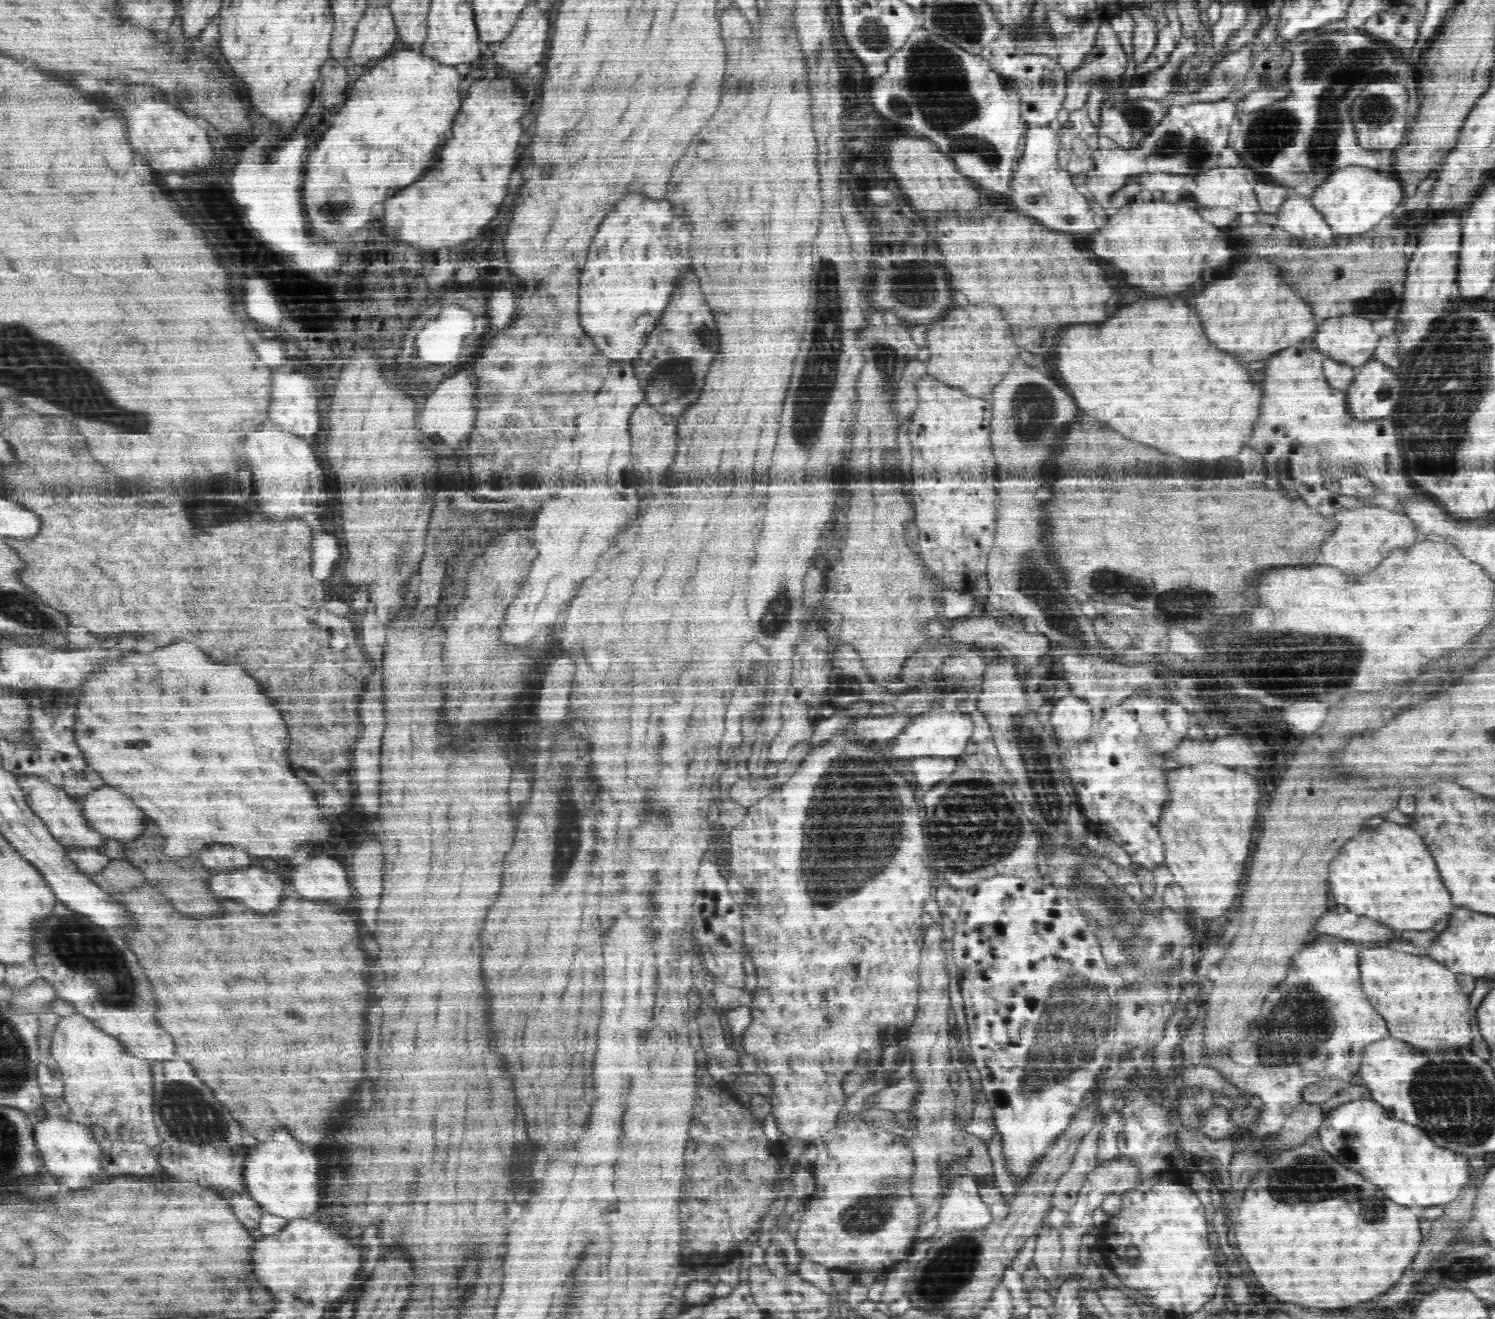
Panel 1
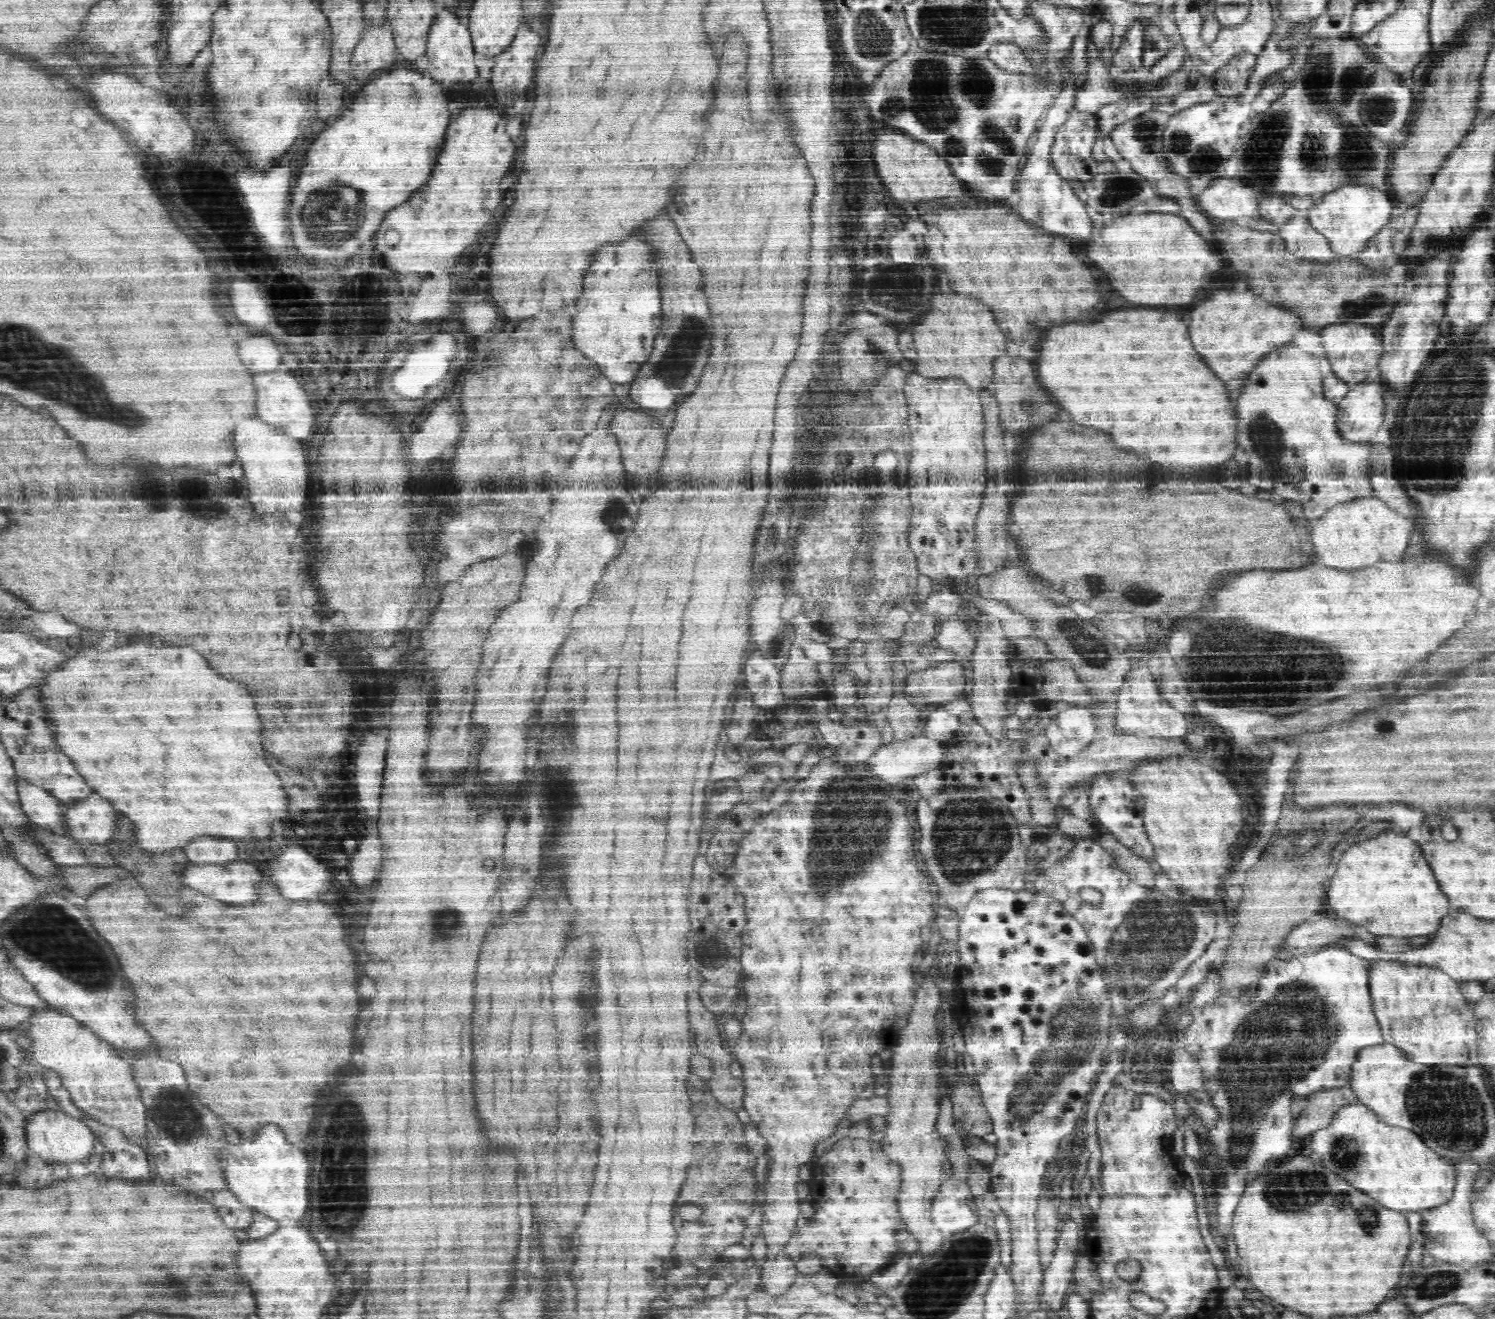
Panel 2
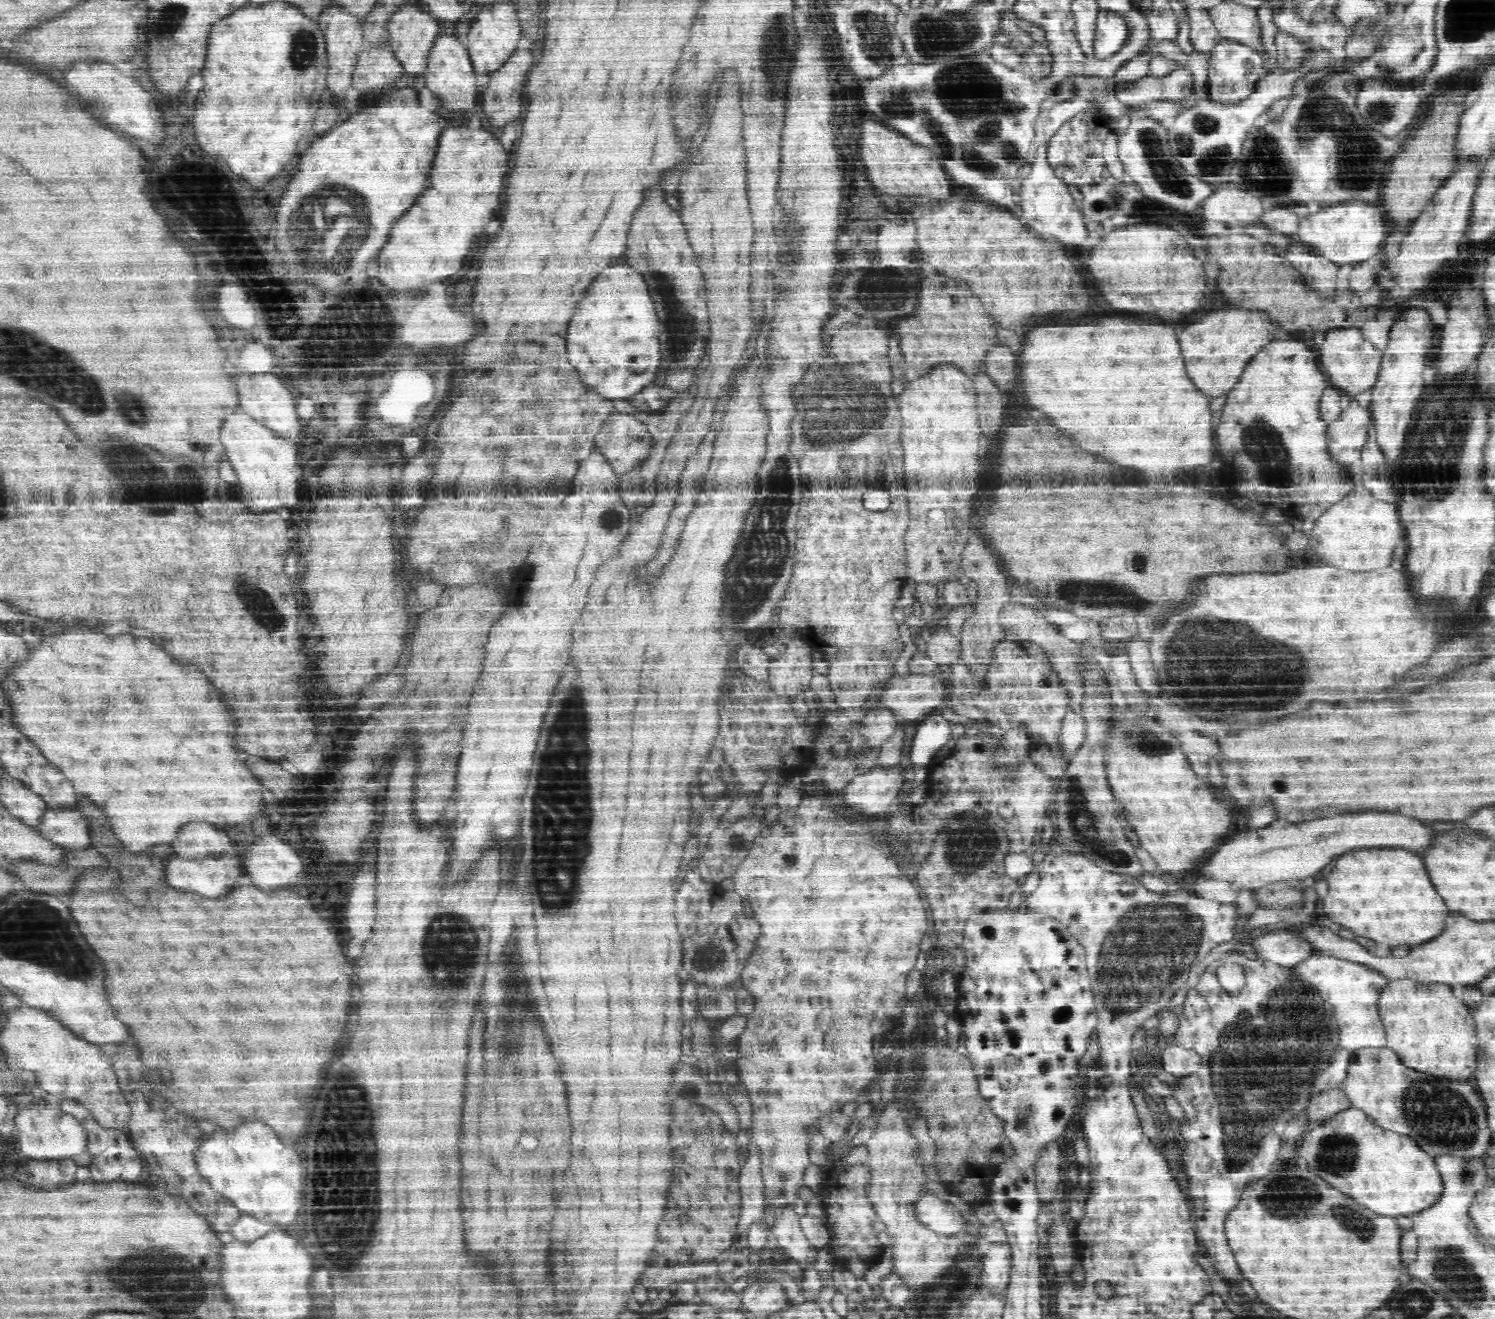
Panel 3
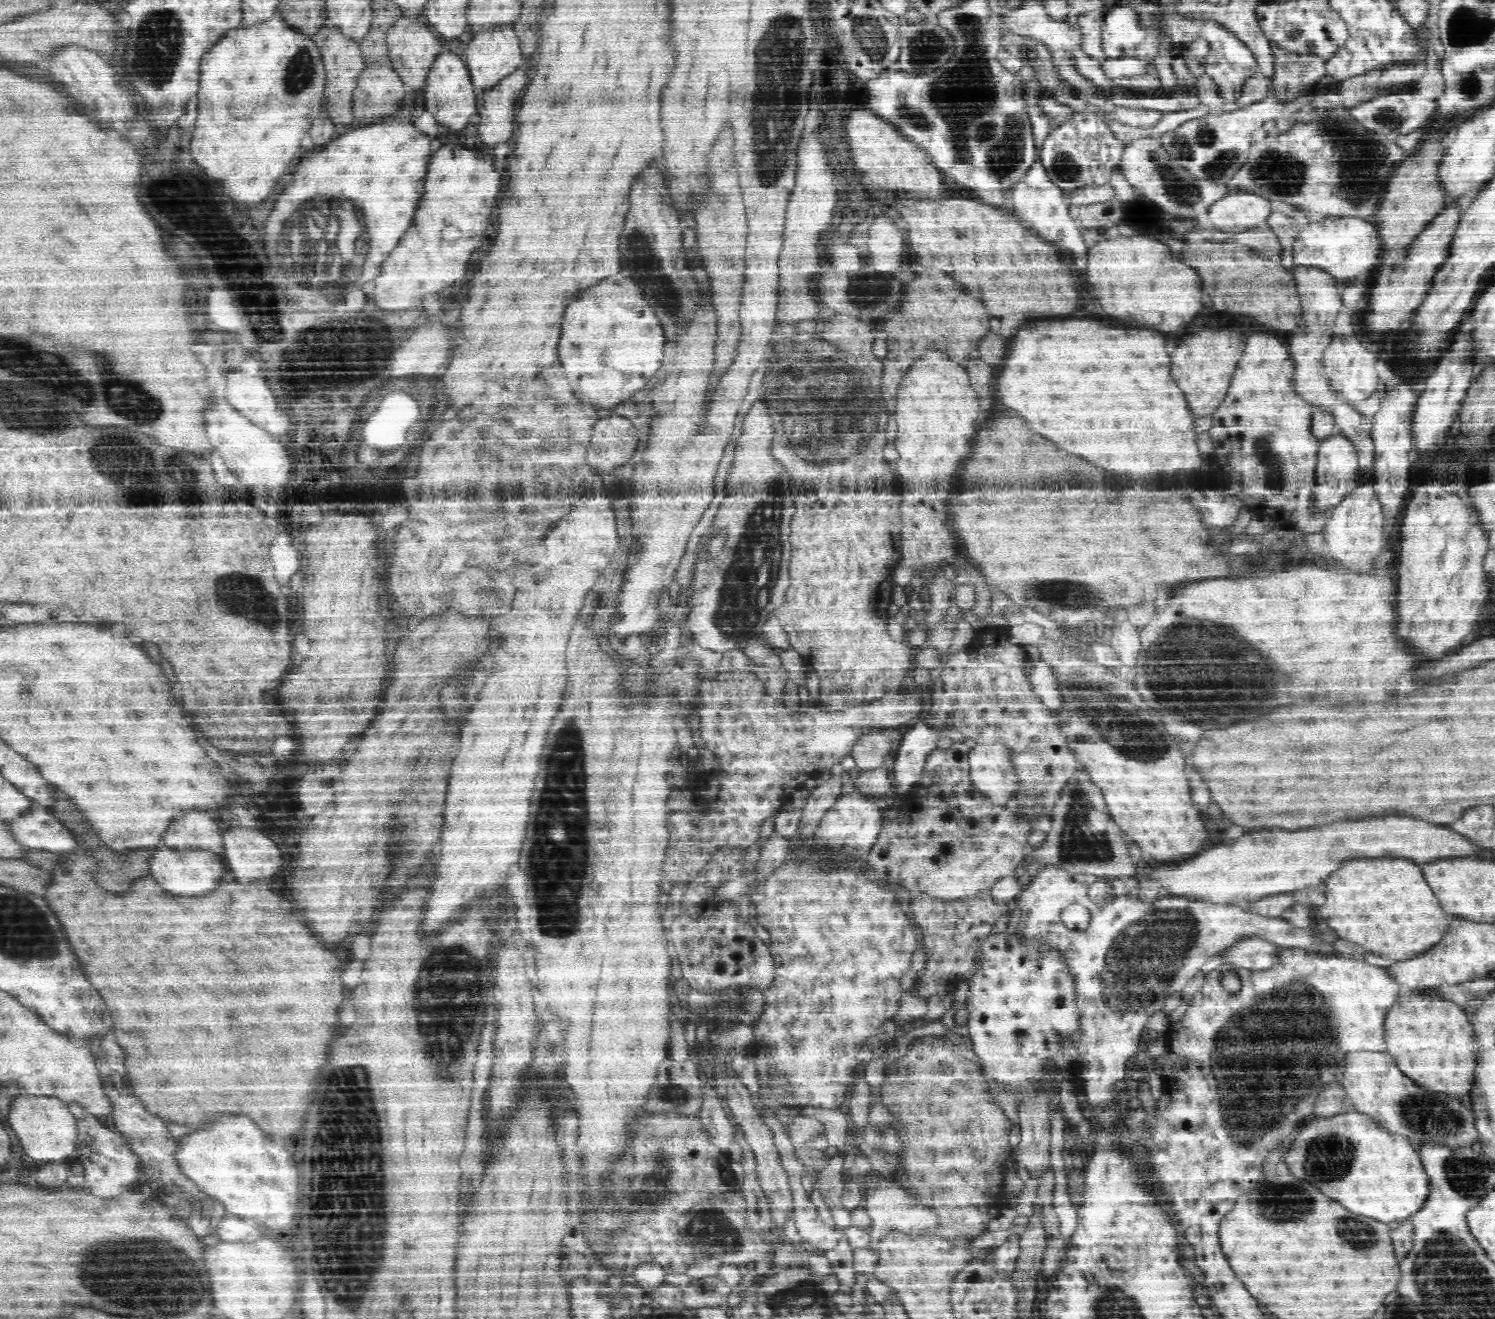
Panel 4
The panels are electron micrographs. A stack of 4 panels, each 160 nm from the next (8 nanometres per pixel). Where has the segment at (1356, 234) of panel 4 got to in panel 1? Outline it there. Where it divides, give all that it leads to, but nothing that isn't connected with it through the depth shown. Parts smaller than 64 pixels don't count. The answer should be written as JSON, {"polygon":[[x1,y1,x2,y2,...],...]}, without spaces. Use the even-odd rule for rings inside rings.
{"polygon":[[1354,164,1336,168,1316,188,1314,206,1324,215,1335,234,1354,235,1366,232,1380,223,1384,216,1394,214,1396,206,1404,200,1404,186,1400,179,1388,176,1386,172]]}

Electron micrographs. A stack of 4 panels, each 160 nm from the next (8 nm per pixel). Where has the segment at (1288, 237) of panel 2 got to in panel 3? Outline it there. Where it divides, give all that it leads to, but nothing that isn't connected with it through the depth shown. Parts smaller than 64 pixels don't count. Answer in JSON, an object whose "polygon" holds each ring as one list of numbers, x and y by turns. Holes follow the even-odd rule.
{"polygon":[[1292,234,1290,238,1292,240,1286,258,1296,266,1298,272,1302,272,1302,276,1314,288,1322,288,1322,292,1334,292,1339,264,1322,256,1313,245,1304,244,1298,234]]}

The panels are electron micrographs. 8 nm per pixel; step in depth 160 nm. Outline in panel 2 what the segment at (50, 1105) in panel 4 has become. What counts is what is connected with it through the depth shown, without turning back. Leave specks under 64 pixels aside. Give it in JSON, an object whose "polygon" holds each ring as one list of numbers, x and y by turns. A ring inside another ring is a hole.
{"polygon":[[46,1110,29,1117,26,1127,30,1152,35,1152,46,1164,69,1168,74,1164,86,1163,94,1154,94,1137,92,1129,81,1119,65,1112]]}

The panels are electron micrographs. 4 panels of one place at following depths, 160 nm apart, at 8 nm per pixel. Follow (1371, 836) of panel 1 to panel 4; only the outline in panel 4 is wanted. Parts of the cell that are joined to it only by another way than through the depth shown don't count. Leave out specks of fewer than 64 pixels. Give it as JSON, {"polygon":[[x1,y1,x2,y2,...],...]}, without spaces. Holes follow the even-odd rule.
{"polygon":[[1358,858,1348,860,1326,880,1326,901,1320,906,1320,916,1340,938,1358,942,1376,955,1400,960,1416,956,1438,944,1448,930,1448,914,1430,890,1420,866,1410,858]]}

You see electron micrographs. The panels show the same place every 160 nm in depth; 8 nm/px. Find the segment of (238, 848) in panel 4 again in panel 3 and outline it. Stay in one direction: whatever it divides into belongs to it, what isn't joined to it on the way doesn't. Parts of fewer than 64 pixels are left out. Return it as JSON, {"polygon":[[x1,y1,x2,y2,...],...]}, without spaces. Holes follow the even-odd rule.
{"polygon":[[264,838,254,842,254,848,248,848,250,854,244,856,244,866,258,888,264,892,272,892,278,888,300,886,308,882,306,864,302,862,300,854,284,840,278,838]]}

